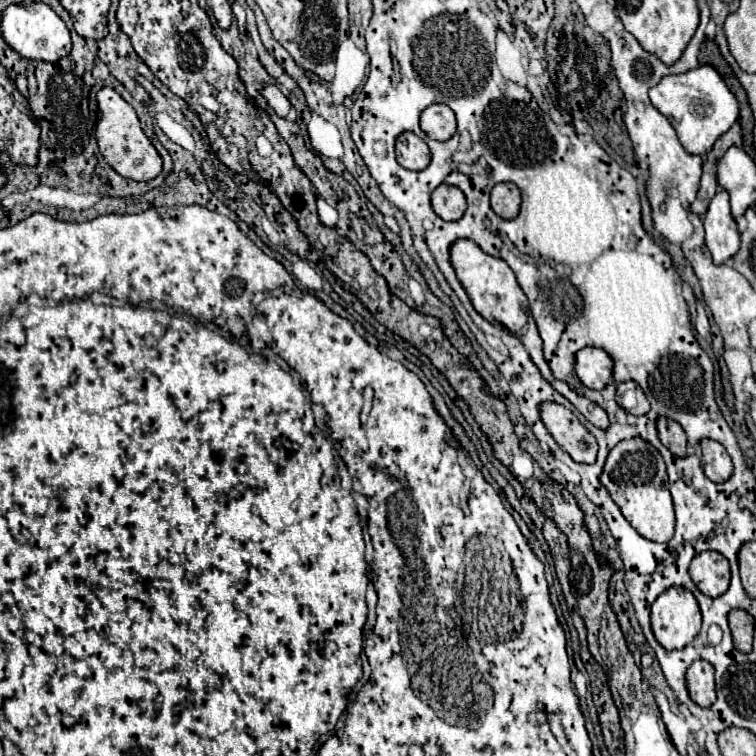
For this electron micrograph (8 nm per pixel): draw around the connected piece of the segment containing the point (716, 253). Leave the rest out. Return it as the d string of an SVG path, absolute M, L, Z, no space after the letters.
M718 188L702 220L706 228L706 246L716 264L724 264L740 248L740 232L730 214L730 196L724 188Z

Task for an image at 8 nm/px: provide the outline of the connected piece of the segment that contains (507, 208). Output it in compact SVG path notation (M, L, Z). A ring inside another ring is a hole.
M512 182L496 184L490 196L490 202L492 202L492 210L504 220L512 220L520 214L522 198L520 198L520 190Z

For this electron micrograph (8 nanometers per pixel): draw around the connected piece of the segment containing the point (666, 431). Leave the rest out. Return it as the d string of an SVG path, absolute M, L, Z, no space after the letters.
M658 420L658 436L662 444L676 456L686 456L686 432L674 420Z

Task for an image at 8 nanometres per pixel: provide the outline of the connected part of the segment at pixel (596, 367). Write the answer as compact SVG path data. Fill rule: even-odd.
M584 348L576 354L576 374L592 390L602 390L612 378L614 362L602 348Z

